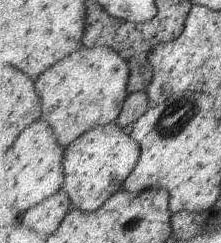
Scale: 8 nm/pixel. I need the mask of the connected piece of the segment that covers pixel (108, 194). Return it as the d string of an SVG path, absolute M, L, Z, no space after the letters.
M118 122L95 127L67 147L65 160L66 184L63 190L67 191L71 196L75 208L85 212L95 212L105 206L115 194L124 188L127 179L135 172L135 168L139 166L142 154L142 146L138 139L134 137L130 129L125 129Z

